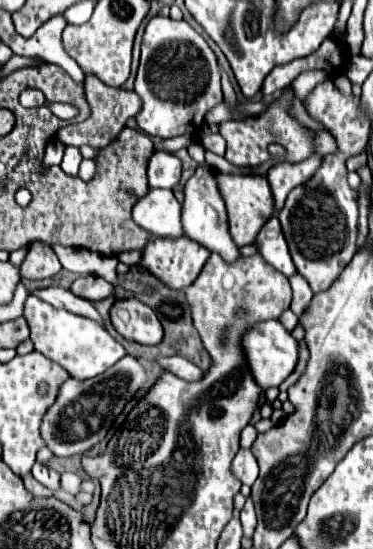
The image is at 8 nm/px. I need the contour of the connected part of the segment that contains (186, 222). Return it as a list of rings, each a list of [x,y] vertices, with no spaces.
[[[199,166],[197,172],[187,180],[185,184],[185,200],[183,200],[183,228],[185,236],[191,240],[197,240],[211,252],[217,252],[225,262],[235,262],[241,258],[239,246],[233,242],[229,234],[229,220],[227,220],[227,208],[225,200],[217,188],[215,172],[207,166]]]

